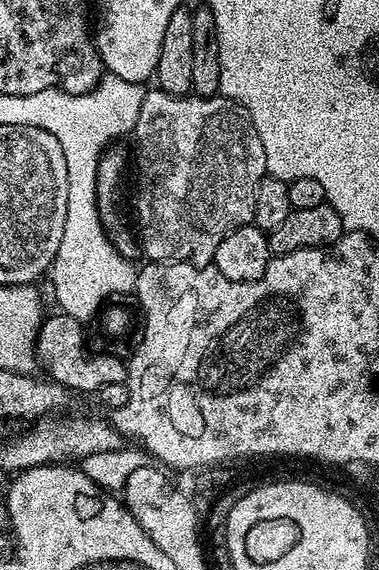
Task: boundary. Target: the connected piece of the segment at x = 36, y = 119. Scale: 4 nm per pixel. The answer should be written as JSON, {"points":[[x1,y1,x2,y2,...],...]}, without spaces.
{"points":[[108,74,101,79,93,92,71,96,68,92,61,92,58,88,42,90,38,94,26,94,19,97,20,116,18,123,22,126,38,126,54,138,58,138,62,154,66,154,66,174,67,186,66,194,66,226,62,230,62,242,58,242,58,254,52,260,50,277,52,276,52,288,56,291,56,300,60,303,59,311,65,316,73,316,75,320,88,322,88,319,95,317,103,309,106,302,113,298,123,297,131,293,136,286,137,269,133,261,127,260,114,247,111,240,103,231,88,232,88,208,90,212,90,202,96,198,97,170,100,157,108,151,110,145,119,136,124,136,133,131,136,127,138,110,140,105,134,95,134,85,126,82,122,78]]}

